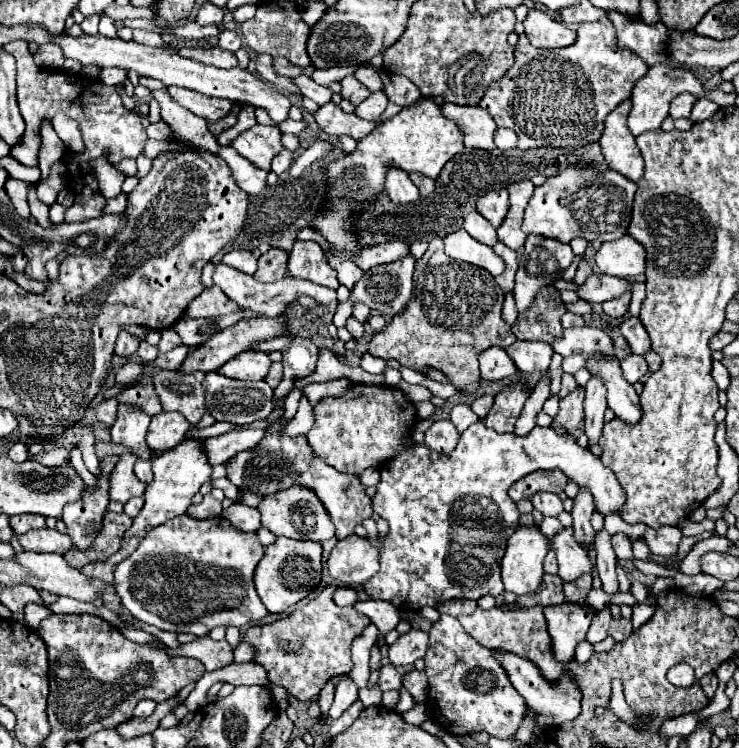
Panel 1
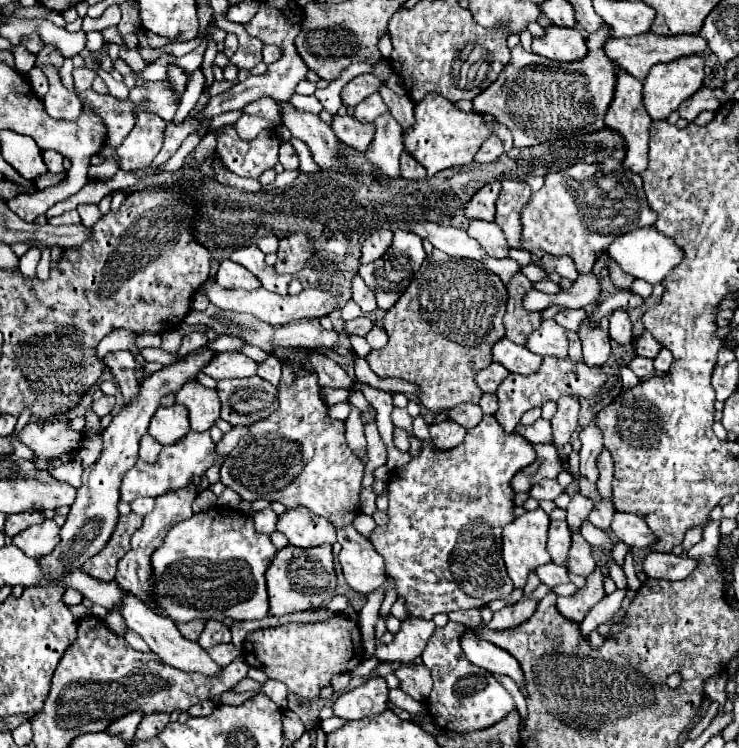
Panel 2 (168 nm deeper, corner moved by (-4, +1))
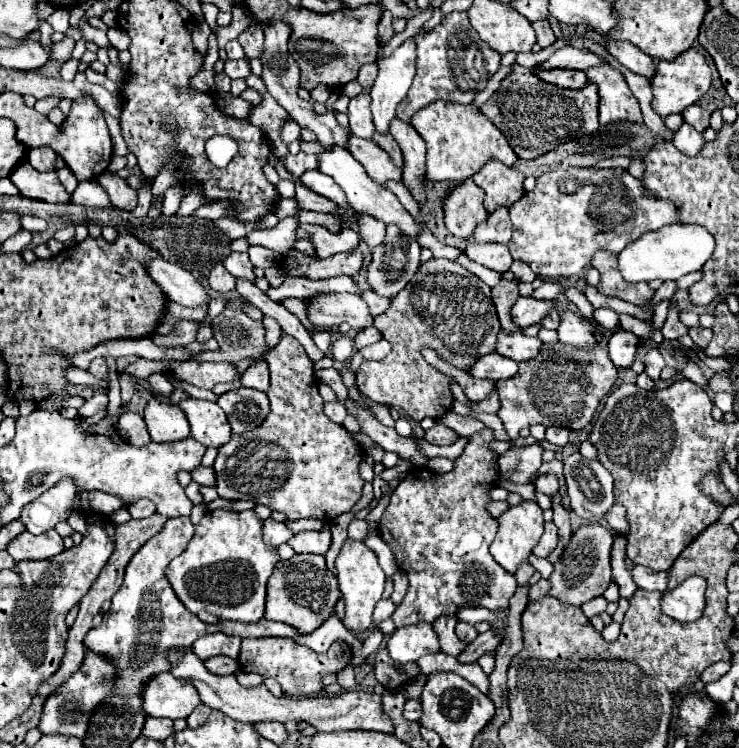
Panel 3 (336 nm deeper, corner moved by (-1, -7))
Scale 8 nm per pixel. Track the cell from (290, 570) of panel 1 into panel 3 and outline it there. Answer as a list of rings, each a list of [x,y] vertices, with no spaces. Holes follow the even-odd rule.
[[[295,554],[287,562],[279,562],[267,582],[265,618],[293,626],[301,634],[309,634],[335,612],[339,598],[337,578],[325,566],[325,558],[319,554]]]

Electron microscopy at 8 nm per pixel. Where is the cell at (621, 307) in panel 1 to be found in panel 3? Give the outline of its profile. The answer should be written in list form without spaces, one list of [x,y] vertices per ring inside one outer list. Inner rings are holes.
[[[617,330],[611,334],[607,346],[609,346],[609,356],[617,368],[623,368],[623,370],[631,368],[637,352],[637,342],[639,338],[625,330]]]

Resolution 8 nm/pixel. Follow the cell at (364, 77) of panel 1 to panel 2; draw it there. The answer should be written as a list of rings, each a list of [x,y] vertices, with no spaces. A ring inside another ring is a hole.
[[[380,86],[380,96],[382,96],[382,100],[384,100],[384,104],[388,106],[388,110],[390,110],[390,114],[398,120],[398,124],[402,126],[402,128],[408,128],[408,126],[412,126],[414,124],[414,102],[404,94],[404,96],[400,96],[400,94],[396,94],[394,90],[390,90],[388,86]]]

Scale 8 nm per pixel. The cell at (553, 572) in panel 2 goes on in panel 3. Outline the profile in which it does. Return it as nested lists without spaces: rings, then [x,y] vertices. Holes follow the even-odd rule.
[[[541,578],[537,584],[533,584],[531,586],[531,590],[529,590],[529,600],[541,600],[543,596],[547,596],[547,592],[549,592],[549,582],[545,580],[545,578]]]

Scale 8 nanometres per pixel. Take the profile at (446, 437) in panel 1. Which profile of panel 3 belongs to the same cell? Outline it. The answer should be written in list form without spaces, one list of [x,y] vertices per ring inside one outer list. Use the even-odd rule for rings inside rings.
[[[435,424],[431,430],[425,432],[423,438],[425,438],[427,442],[431,442],[431,444],[447,446],[447,444],[453,444],[459,436],[457,436],[451,428],[447,428],[447,426],[443,426],[443,424]]]

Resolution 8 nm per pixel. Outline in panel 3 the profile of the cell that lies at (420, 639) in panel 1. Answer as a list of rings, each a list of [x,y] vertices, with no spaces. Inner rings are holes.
[[[413,624],[399,628],[387,640],[387,650],[397,662],[417,662],[425,654],[437,654],[439,640],[431,624]]]

